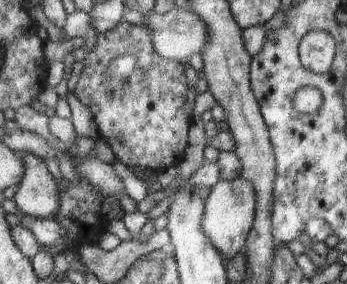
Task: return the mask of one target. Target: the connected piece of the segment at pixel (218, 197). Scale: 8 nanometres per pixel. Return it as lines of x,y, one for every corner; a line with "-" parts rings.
241,176
232,181
218,180
210,190
206,201
206,215
204,215
204,231
214,243
215,248
223,254
225,260
230,260
243,251
245,241
249,236
255,216
255,195
250,185

